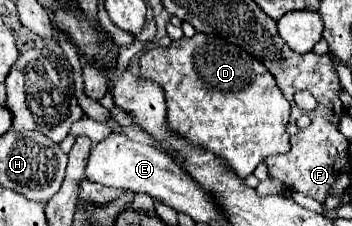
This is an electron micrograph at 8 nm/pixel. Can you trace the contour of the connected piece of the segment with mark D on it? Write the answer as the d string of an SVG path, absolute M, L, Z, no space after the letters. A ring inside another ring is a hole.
M195 32L195 36L183 36L167 48L155 46L147 50L141 56L139 74L163 86L171 130L189 140L191 144L203 146L205 150L211 150L217 156L225 158L227 164L237 172L237 176L247 178L267 156L285 154L289 150L287 122L291 104L279 90L273 74L257 58L239 50L237 46L215 36L207 36L203 32Z

